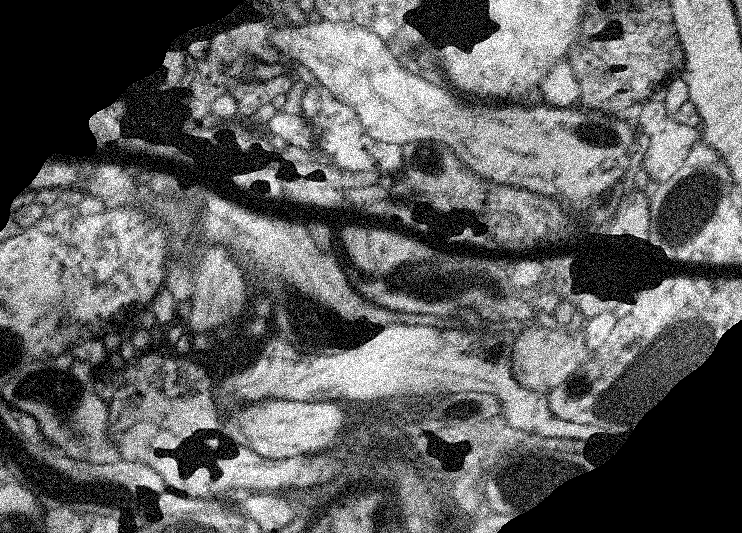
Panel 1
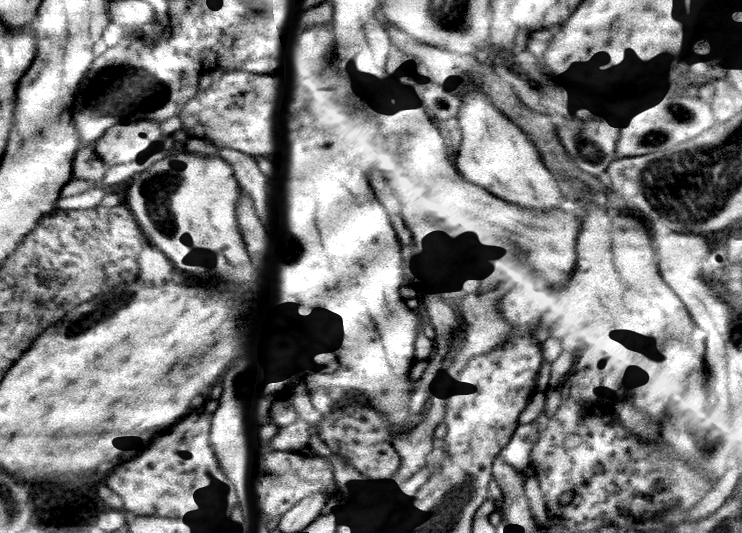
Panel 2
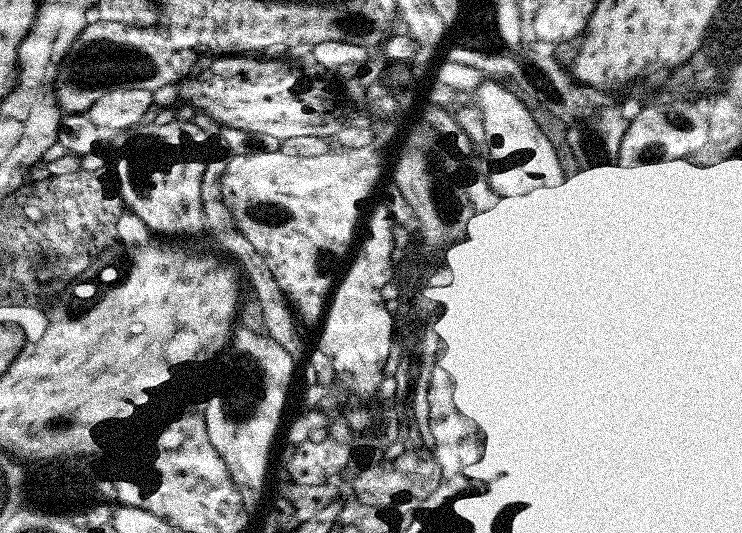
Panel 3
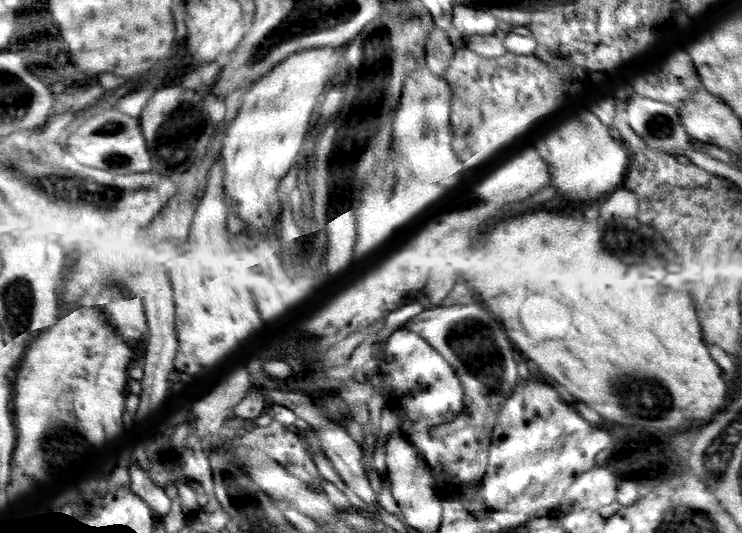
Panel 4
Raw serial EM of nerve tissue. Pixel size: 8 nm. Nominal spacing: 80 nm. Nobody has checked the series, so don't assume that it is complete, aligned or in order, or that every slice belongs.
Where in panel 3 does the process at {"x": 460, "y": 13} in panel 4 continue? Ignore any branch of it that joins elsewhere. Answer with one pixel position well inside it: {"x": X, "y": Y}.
{"x": 346, "y": 58}

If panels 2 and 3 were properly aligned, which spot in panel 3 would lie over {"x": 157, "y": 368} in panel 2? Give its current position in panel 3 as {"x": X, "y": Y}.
{"x": 152, "y": 357}

